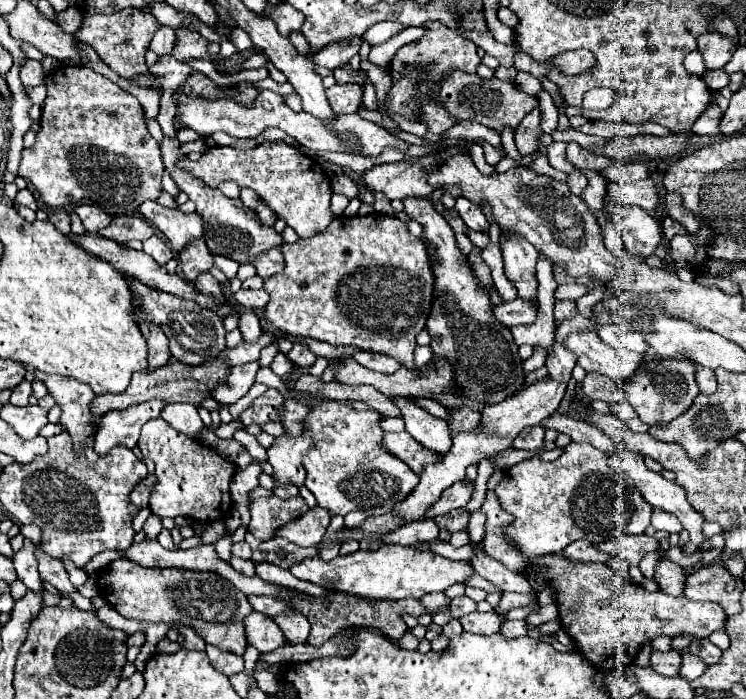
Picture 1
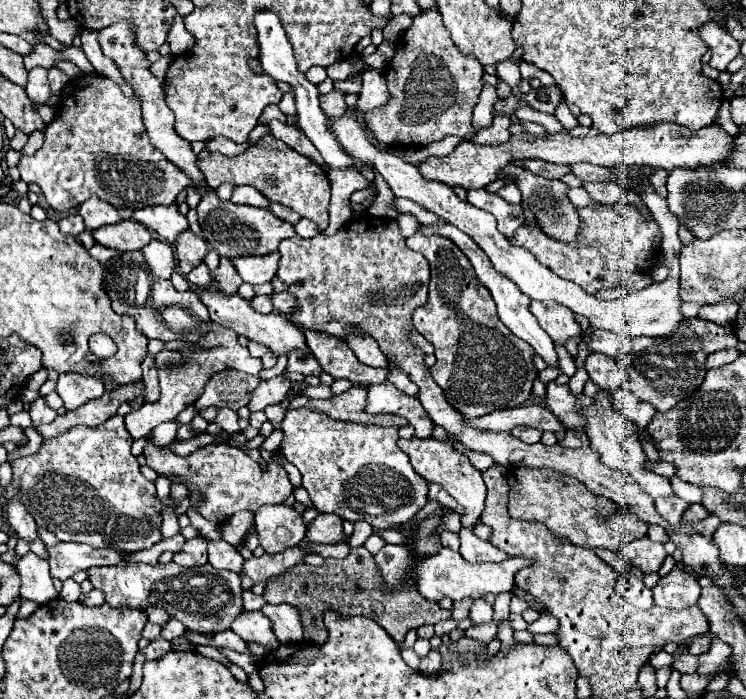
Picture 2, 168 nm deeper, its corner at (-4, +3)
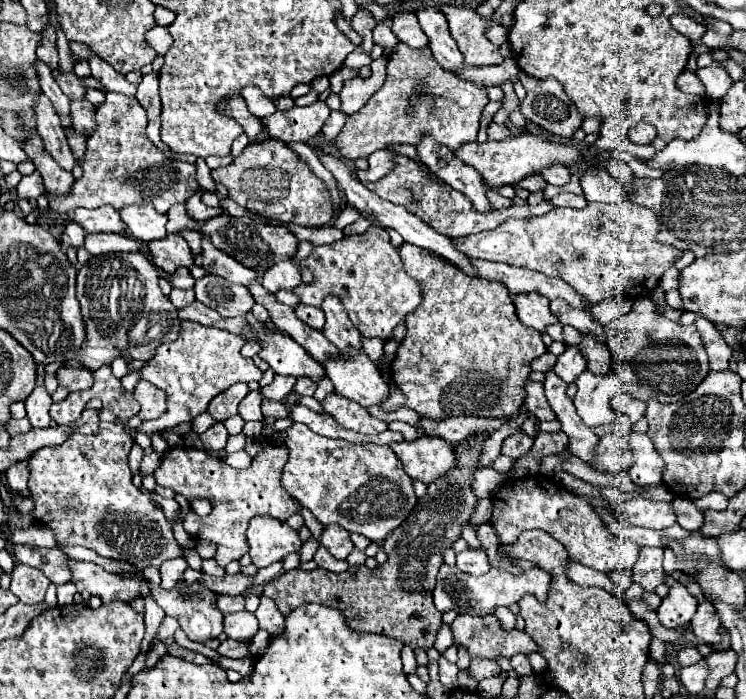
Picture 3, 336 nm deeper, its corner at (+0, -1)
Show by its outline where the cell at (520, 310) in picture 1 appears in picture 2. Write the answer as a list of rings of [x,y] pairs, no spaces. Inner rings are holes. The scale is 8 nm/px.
[[[532,300],[530,312],[554,342],[564,344],[564,340],[572,336],[582,336],[582,330],[574,320],[574,314],[570,312],[570,308],[562,304],[544,304],[540,300]]]

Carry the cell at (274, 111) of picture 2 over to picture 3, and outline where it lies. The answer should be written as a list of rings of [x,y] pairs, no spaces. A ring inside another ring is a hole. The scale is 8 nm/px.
[[[246,86],[242,94],[244,94],[242,98],[244,98],[246,104],[248,104],[248,110],[250,110],[254,116],[258,116],[258,118],[266,118],[266,116],[270,116],[270,114],[276,112],[274,102],[272,102],[270,98],[266,98],[258,88],[254,88],[254,86]]]

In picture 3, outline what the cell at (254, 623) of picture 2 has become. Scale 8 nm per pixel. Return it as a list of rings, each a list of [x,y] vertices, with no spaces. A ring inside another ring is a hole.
[[[234,612],[224,616],[224,632],[228,638],[248,642],[258,632],[258,620],[252,612]]]

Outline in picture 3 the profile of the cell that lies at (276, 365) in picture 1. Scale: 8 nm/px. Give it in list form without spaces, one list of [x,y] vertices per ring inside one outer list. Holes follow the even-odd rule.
[[[336,392],[328,394],[328,398],[324,398],[320,404],[330,416],[336,418],[340,426],[356,430],[360,434],[380,434],[388,428],[386,422],[370,416],[366,408],[362,408],[360,404],[354,404],[352,400],[338,396]]]

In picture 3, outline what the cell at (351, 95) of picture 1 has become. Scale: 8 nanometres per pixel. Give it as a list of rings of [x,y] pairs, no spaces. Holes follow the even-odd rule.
[[[318,100],[310,106],[294,106],[288,112],[276,110],[272,116],[262,118],[262,124],[270,132],[270,138],[282,142],[308,142],[322,130],[328,116],[328,104]]]

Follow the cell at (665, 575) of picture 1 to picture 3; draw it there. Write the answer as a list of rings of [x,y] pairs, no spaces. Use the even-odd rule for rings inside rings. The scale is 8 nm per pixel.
[[[680,582],[670,586],[670,592],[662,598],[662,604],[658,606],[658,618],[662,626],[666,628],[682,628],[688,626],[694,612],[696,612],[698,600],[688,592],[688,588]]]

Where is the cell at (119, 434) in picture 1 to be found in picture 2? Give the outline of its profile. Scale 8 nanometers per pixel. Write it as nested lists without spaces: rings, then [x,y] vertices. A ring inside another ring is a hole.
[[[216,322],[210,324],[210,330],[206,336],[202,336],[196,344],[194,344],[194,352],[184,352],[184,350],[178,350],[182,356],[184,356],[184,364],[180,366],[168,366],[168,368],[160,368],[158,372],[158,378],[160,378],[160,388],[162,388],[162,396],[156,404],[144,404],[140,410],[132,410],[130,414],[126,414],[126,428],[128,432],[132,434],[132,438],[142,438],[146,434],[150,434],[158,424],[162,422],[168,422],[168,420],[174,420],[186,406],[194,404],[202,392],[204,392],[204,386],[206,382],[210,380],[212,374],[216,372],[222,372],[226,368],[232,368],[232,370],[240,370],[240,372],[246,372],[246,374],[254,374],[258,376],[258,372],[262,370],[262,364],[258,362],[258,358],[252,358],[248,348],[246,346],[240,346],[238,342],[238,334],[236,332],[230,332],[230,328],[224,328]]]

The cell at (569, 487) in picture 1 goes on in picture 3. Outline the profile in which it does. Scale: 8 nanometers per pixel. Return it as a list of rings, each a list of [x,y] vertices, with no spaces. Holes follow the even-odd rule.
[[[526,476],[508,480],[492,500],[492,518],[490,524],[496,528],[502,544],[512,544],[520,532],[528,528],[540,528],[552,534],[570,550],[570,558],[584,566],[612,572],[616,568],[632,568],[638,558],[640,546],[630,540],[616,538],[600,514],[580,496],[568,494],[568,490],[550,476]]]

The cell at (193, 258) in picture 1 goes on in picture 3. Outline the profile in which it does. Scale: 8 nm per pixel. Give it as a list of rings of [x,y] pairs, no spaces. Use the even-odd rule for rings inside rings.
[[[168,234],[164,240],[150,242],[148,248],[156,266],[168,274],[174,274],[176,268],[194,264],[194,254],[180,234]]]

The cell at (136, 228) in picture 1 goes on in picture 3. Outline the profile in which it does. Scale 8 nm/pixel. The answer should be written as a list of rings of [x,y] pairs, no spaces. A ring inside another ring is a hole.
[[[88,234],[84,240],[84,248],[98,256],[98,254],[110,254],[110,252],[138,252],[138,240],[134,240],[128,234]]]

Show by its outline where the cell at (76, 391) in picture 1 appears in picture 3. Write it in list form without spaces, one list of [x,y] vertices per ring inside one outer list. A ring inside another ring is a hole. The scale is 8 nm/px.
[[[62,366],[58,370],[58,382],[60,382],[60,386],[68,388],[70,392],[80,392],[80,390],[88,390],[94,380],[92,380],[90,370],[78,370],[72,366]]]

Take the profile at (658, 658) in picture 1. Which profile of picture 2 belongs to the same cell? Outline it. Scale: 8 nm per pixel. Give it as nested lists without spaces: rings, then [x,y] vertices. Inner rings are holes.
[[[692,654],[674,655],[672,668],[680,672],[680,674],[692,674],[698,668],[698,658]]]

